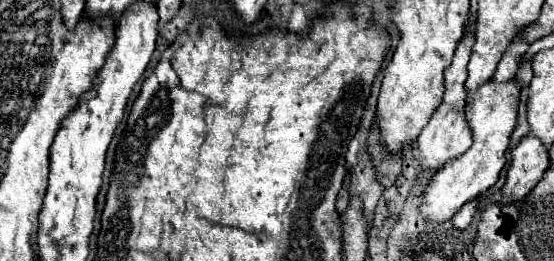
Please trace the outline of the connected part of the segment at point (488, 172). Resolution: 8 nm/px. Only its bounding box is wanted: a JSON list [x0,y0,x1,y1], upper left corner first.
[419,80,519,222]

